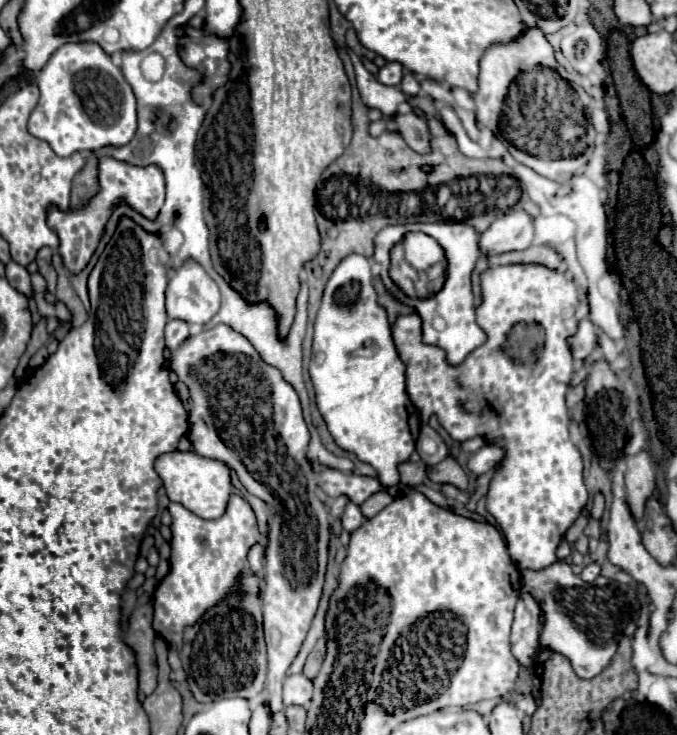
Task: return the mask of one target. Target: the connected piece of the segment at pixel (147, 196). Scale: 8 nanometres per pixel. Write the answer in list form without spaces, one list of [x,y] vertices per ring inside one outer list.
[[[105,156],[103,160],[99,160],[97,178],[99,178],[99,192],[89,202],[85,202],[85,206],[77,210],[61,210],[59,206],[51,204],[47,208],[47,224],[59,236],[57,252],[63,260],[63,266],[71,274],[79,274],[89,264],[93,252],[99,246],[99,240],[105,234],[105,224],[109,222],[115,206],[127,204],[149,220],[155,220],[163,208],[163,196],[165,196],[163,172],[159,172],[155,164],[149,164],[147,168],[139,168]]]

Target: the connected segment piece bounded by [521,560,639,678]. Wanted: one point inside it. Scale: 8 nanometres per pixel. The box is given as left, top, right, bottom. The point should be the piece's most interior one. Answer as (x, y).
(575, 612)

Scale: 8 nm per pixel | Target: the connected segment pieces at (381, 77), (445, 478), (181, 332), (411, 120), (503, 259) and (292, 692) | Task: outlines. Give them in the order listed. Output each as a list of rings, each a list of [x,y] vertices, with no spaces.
[[[387,62],[387,64],[379,70],[377,80],[379,80],[381,84],[387,84],[387,86],[397,86],[397,84],[401,84],[401,80],[403,80],[403,66],[401,66],[399,62]]]
[[[447,456],[445,460],[441,460],[435,468],[427,468],[427,476],[435,484],[453,484],[459,490],[467,490],[467,486],[469,486],[465,470],[457,464],[457,460],[453,456]]]
[[[169,320],[165,326],[165,342],[169,350],[175,350],[189,336],[189,324],[185,320]]]
[[[409,114],[395,116],[395,130],[403,136],[403,140],[413,148],[415,152],[429,152],[429,130],[423,118]]]
[[[531,246],[529,250],[521,250],[521,252],[509,252],[509,254],[499,254],[499,256],[491,256],[489,264],[491,266],[499,266],[499,264],[511,264],[511,262],[537,262],[543,264],[547,268],[557,268],[561,264],[561,258],[555,250],[551,250],[549,246]]]
[[[291,674],[283,682],[283,702],[285,704],[299,704],[307,706],[311,700],[313,684],[303,674]]]

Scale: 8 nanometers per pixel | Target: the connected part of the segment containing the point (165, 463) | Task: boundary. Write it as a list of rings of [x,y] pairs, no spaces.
[[[193,450],[189,452],[167,452],[161,454],[155,460],[155,470],[159,478],[163,480],[165,492],[171,502],[183,504],[187,510],[197,514],[199,518],[219,518],[225,512],[229,494],[231,494],[231,478],[229,478],[229,468],[213,458],[203,458],[195,454]]]

